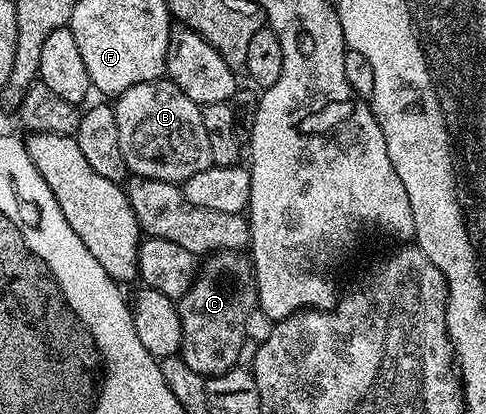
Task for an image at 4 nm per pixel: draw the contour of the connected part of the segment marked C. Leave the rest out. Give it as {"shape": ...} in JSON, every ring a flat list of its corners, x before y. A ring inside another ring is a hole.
{"shape":[[235,249,210,252,198,268,193,286,179,298,179,308,183,327,179,355,183,363,207,379,234,368,247,338,245,324,257,309,257,280,253,274,252,260]]}

